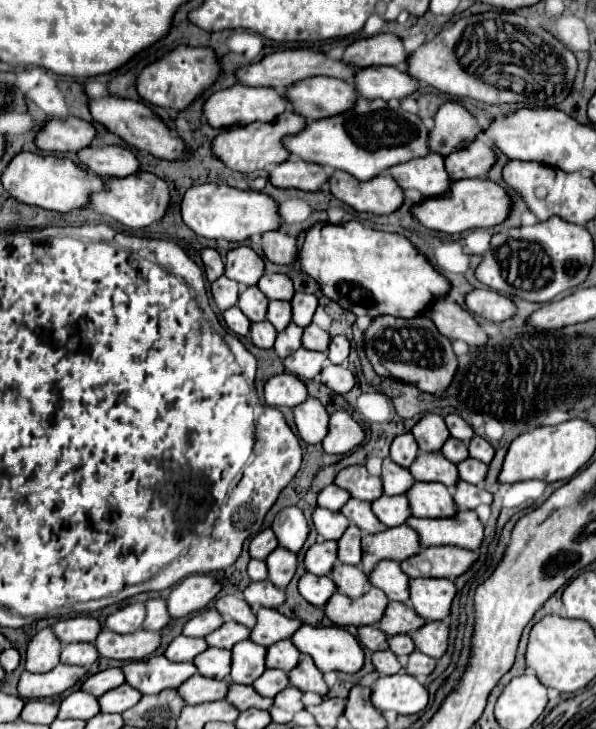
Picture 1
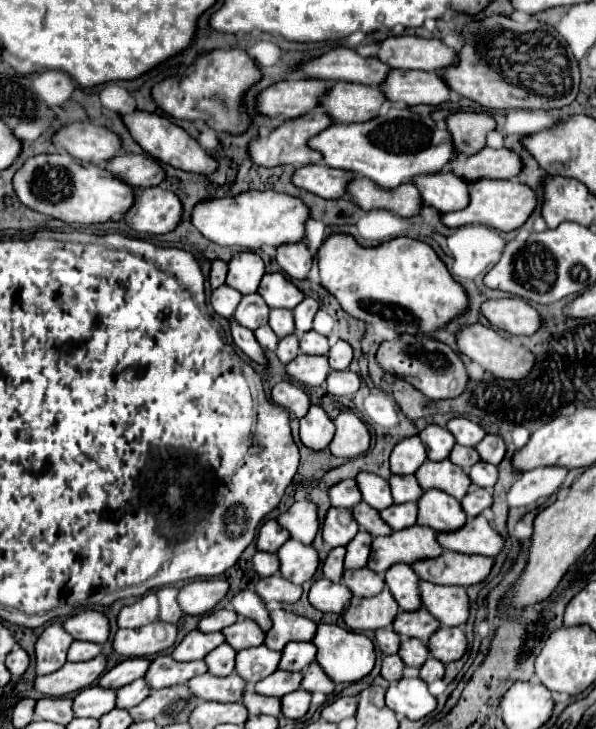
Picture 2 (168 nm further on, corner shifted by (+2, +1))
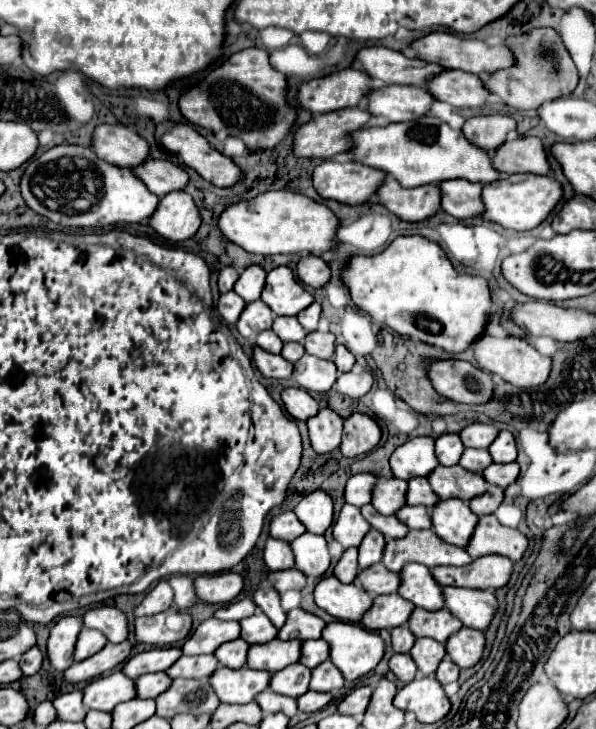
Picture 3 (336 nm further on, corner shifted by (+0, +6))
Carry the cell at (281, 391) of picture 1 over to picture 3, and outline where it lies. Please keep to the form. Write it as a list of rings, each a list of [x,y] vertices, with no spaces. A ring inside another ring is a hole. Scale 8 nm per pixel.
[[[286,388],[280,394],[286,412],[296,420],[308,420],[318,412],[316,400],[302,388]]]

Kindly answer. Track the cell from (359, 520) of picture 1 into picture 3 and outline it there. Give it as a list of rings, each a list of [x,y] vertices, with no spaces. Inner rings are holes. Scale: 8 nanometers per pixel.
[[[372,504],[362,506],[360,512],[362,512],[362,516],[368,520],[368,524],[372,528],[376,528],[378,532],[384,534],[384,538],[402,538],[408,532],[408,528],[396,516],[376,514],[376,510],[372,510]]]

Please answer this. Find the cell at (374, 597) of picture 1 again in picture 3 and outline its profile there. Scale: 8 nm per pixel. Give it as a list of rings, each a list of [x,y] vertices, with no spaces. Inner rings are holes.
[[[396,592],[394,594],[382,594],[374,598],[374,604],[370,610],[364,612],[360,624],[368,630],[390,630],[396,626],[402,626],[408,622],[414,606],[412,602],[400,598]]]

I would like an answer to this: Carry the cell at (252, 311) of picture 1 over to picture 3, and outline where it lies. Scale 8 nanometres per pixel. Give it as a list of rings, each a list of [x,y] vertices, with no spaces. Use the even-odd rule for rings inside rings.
[[[256,300],[256,302],[246,304],[244,314],[240,314],[240,318],[236,322],[236,330],[244,338],[254,338],[260,330],[270,328],[274,318],[276,316],[272,314],[272,310],[268,310],[268,306],[262,300]]]

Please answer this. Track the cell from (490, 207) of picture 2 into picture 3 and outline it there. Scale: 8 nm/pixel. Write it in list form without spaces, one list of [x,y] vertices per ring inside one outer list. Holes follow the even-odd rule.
[[[510,174],[496,182],[484,184],[482,202],[484,202],[484,220],[496,222],[510,230],[532,230],[536,228],[560,202],[562,186],[550,176],[538,174]]]

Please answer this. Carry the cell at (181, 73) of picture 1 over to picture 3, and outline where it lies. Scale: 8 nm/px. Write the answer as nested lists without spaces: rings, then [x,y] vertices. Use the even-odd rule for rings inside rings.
[[[246,48],[208,72],[208,80],[182,92],[178,106],[186,120],[212,132],[226,130],[238,136],[250,150],[274,148],[296,120],[296,110],[284,100],[286,76],[274,70],[264,48]]]

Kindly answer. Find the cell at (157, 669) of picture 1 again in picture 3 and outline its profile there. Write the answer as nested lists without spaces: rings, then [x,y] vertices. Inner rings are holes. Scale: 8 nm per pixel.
[[[214,654],[208,656],[180,656],[166,674],[174,678],[208,678],[218,668],[218,660]]]

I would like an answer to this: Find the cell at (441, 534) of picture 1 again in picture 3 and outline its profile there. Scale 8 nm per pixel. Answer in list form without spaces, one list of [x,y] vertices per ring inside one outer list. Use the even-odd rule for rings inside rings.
[[[488,514],[478,520],[476,530],[466,546],[466,552],[472,558],[480,558],[486,554],[502,554],[512,562],[520,560],[528,546],[528,538],[508,526],[502,526],[494,514]]]

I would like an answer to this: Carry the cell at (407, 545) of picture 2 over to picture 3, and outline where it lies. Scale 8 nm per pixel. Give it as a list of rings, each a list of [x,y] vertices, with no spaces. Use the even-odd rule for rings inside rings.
[[[432,528],[428,530],[410,530],[404,538],[390,538],[386,540],[382,564],[392,570],[400,572],[404,564],[418,562],[428,568],[434,566],[466,566],[472,558],[466,554],[464,548],[450,546],[444,542]]]

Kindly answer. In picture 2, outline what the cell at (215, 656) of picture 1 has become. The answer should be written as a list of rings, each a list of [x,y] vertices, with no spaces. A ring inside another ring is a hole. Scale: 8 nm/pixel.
[[[224,643],[214,651],[210,651],[204,661],[208,663],[208,671],[212,675],[230,675],[234,671],[234,657],[236,651],[228,643]]]

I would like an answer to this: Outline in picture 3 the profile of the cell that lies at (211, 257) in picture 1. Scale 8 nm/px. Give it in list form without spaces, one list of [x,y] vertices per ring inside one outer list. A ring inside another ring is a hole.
[[[224,266],[224,268],[220,270],[220,274],[218,274],[218,290],[220,290],[220,292],[232,290],[232,286],[234,286],[234,282],[236,282],[236,276],[238,276],[238,272],[236,272],[232,266]]]

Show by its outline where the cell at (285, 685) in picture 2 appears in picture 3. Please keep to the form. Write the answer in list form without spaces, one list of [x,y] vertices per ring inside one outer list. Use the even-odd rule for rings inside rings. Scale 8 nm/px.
[[[292,664],[272,674],[270,688],[276,694],[298,698],[308,690],[308,682],[310,682],[310,668],[306,668],[304,664]]]

